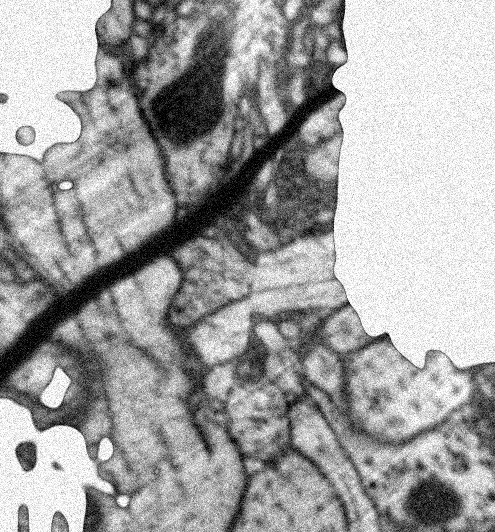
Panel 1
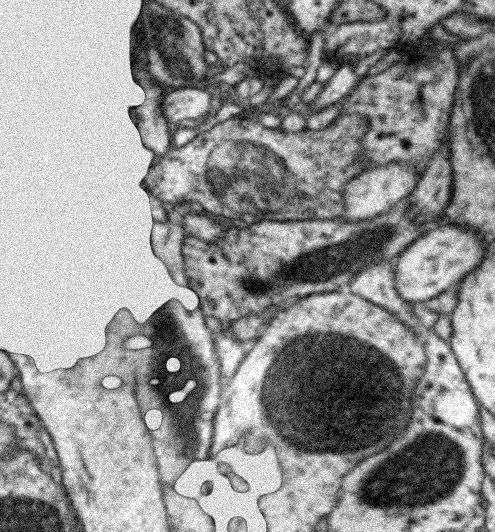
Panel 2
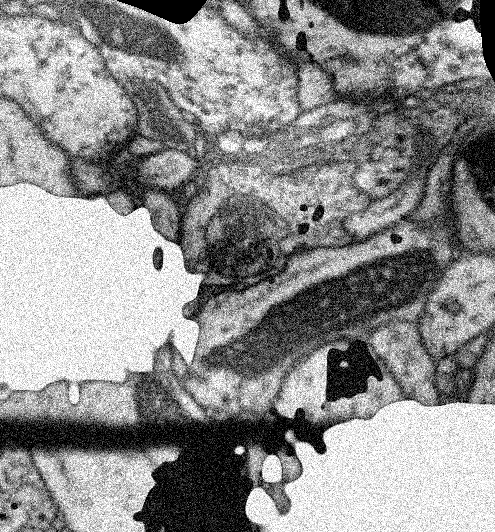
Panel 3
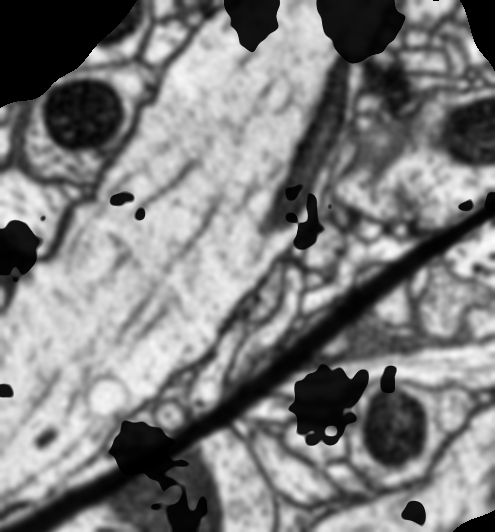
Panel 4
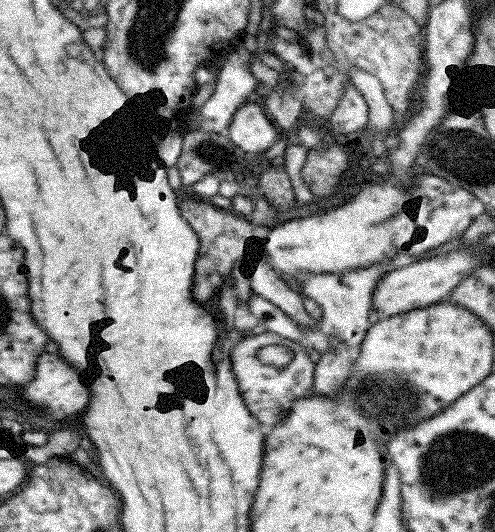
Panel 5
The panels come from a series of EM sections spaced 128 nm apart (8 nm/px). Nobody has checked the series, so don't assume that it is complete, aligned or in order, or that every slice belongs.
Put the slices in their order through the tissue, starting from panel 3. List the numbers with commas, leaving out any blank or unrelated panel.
3, 2, 4, 5, 1

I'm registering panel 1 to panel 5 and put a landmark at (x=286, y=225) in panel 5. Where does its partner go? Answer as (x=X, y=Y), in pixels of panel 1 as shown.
(x=270, y=254)

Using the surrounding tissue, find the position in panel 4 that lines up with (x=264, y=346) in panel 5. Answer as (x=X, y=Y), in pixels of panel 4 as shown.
(x=175, y=402)

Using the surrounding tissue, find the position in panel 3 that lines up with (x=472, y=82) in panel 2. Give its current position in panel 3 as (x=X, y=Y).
(x=467, y=135)

